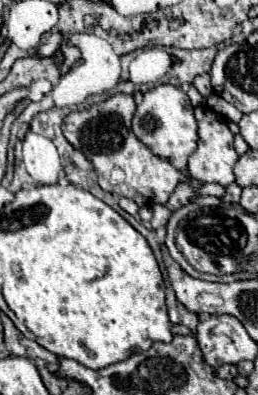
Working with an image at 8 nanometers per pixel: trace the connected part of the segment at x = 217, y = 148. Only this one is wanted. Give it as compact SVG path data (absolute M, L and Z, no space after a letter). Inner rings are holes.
M196 107L194 109L196 121L198 121L198 149L190 155L188 167L192 167L192 179L202 183L220 183L220 185L232 185L234 183L234 165L238 161L238 153L234 151L234 135L228 129L228 121L216 113L210 107Z

